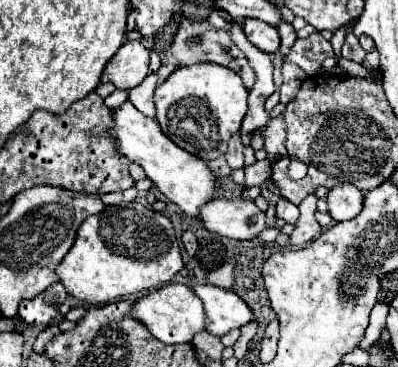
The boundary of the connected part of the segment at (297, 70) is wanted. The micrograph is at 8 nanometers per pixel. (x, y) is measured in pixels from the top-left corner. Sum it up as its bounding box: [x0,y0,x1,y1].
[281,63,305,81]

